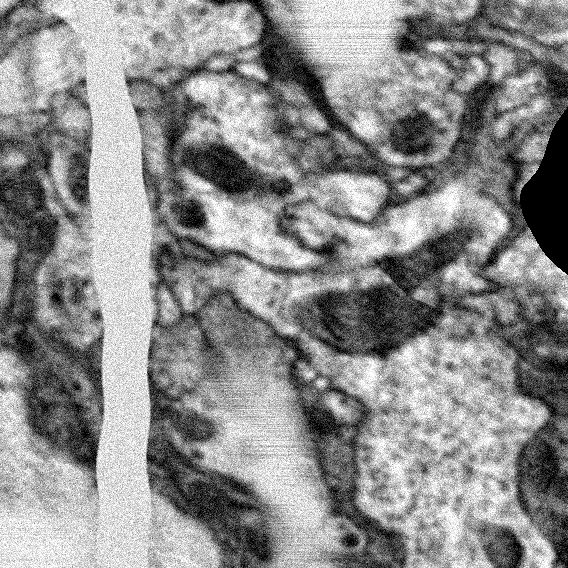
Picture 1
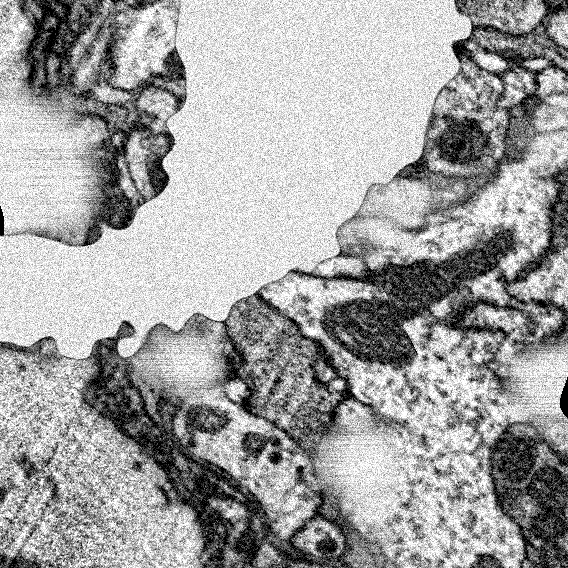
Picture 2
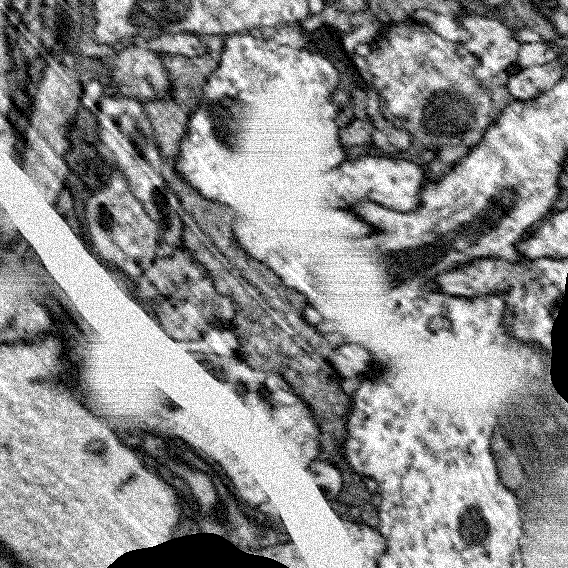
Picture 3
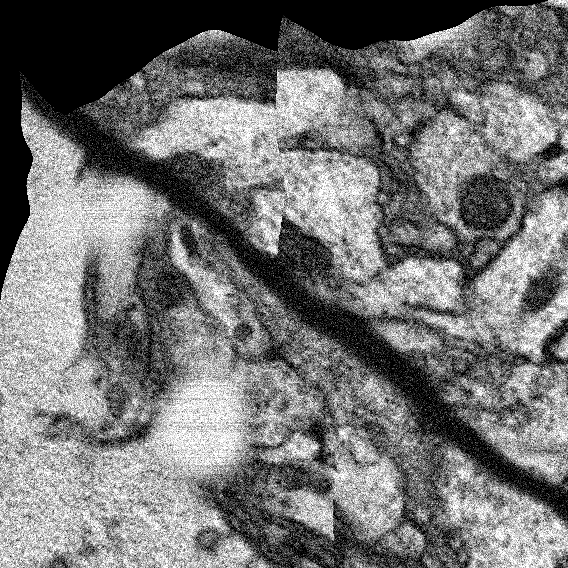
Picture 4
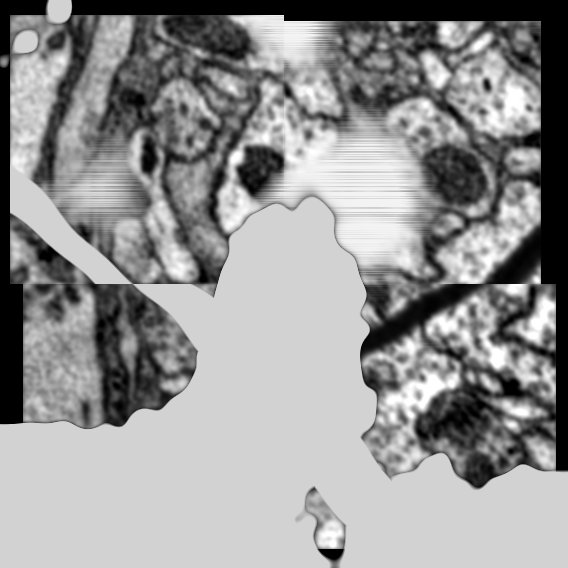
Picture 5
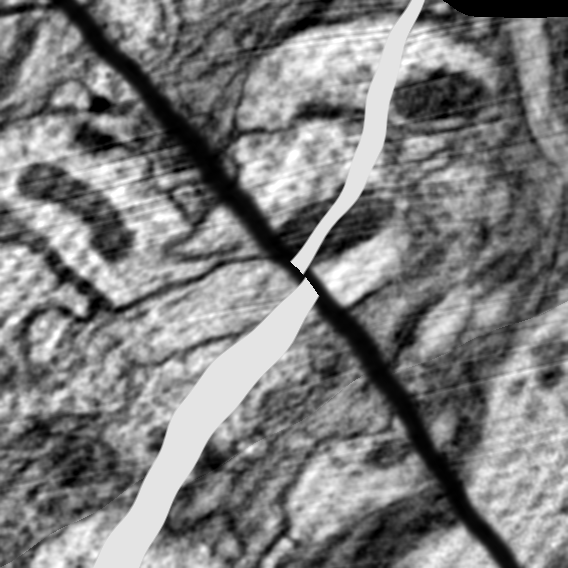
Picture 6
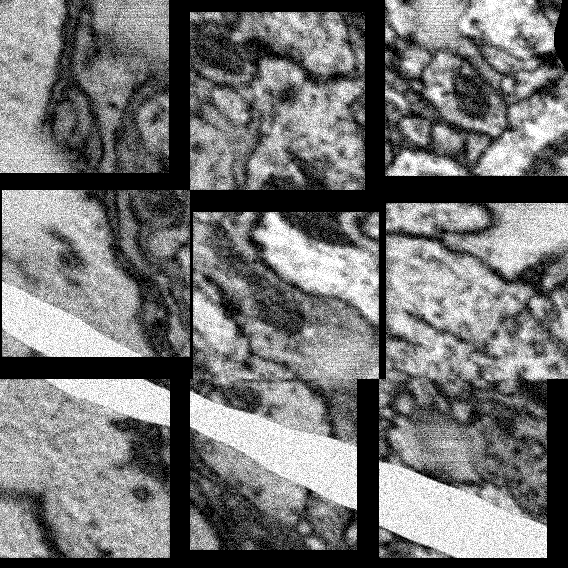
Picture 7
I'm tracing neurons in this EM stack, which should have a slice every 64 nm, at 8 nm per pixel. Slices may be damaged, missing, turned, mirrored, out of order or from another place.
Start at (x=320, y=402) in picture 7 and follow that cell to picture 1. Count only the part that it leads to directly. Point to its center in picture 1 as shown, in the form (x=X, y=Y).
(x=205, y=429)

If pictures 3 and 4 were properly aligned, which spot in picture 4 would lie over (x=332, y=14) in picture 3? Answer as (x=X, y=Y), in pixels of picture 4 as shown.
(x=370, y=105)

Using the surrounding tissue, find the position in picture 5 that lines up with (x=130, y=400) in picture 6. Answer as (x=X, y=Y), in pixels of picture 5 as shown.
(x=417, y=341)

